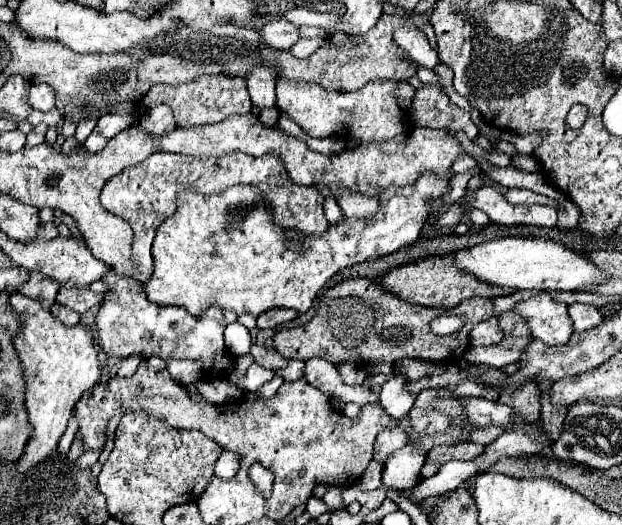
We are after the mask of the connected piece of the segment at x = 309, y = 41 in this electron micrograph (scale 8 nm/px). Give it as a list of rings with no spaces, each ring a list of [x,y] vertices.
[[[321,36],[319,38],[301,38],[301,40],[297,40],[297,44],[289,50],[295,58],[307,58],[307,56],[311,56],[319,46],[321,46]]]

